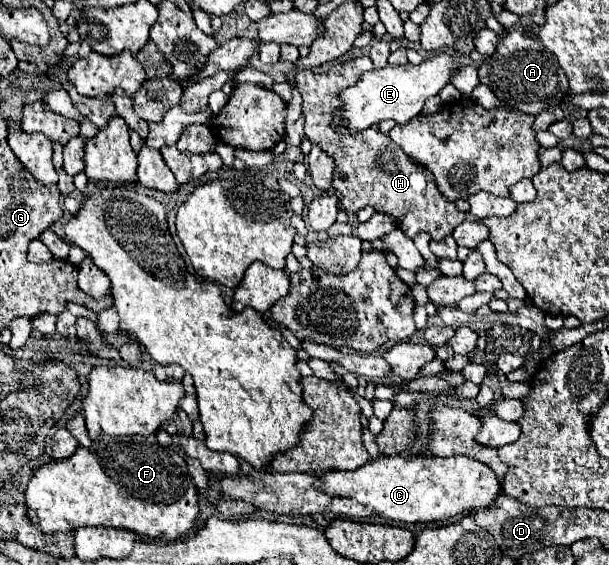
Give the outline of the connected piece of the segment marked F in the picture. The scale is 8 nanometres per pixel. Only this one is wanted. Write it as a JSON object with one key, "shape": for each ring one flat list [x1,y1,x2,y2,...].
{"shape":[[102,437,90,449,78,447,68,461,52,461,36,469,26,487,28,517,44,533,74,531,78,527,116,527,148,539,176,541,186,535,200,513,198,491,186,469,186,461,172,447,162,447,156,437]]}

